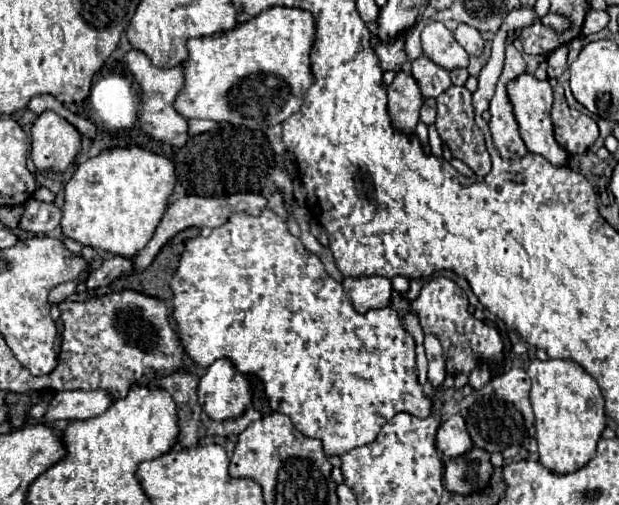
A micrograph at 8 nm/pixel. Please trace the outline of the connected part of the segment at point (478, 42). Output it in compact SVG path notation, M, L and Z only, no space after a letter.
M460 24L454 30L454 36L458 40L458 44L470 54L470 56L480 56L484 50L484 38L480 36L480 32L468 24Z

